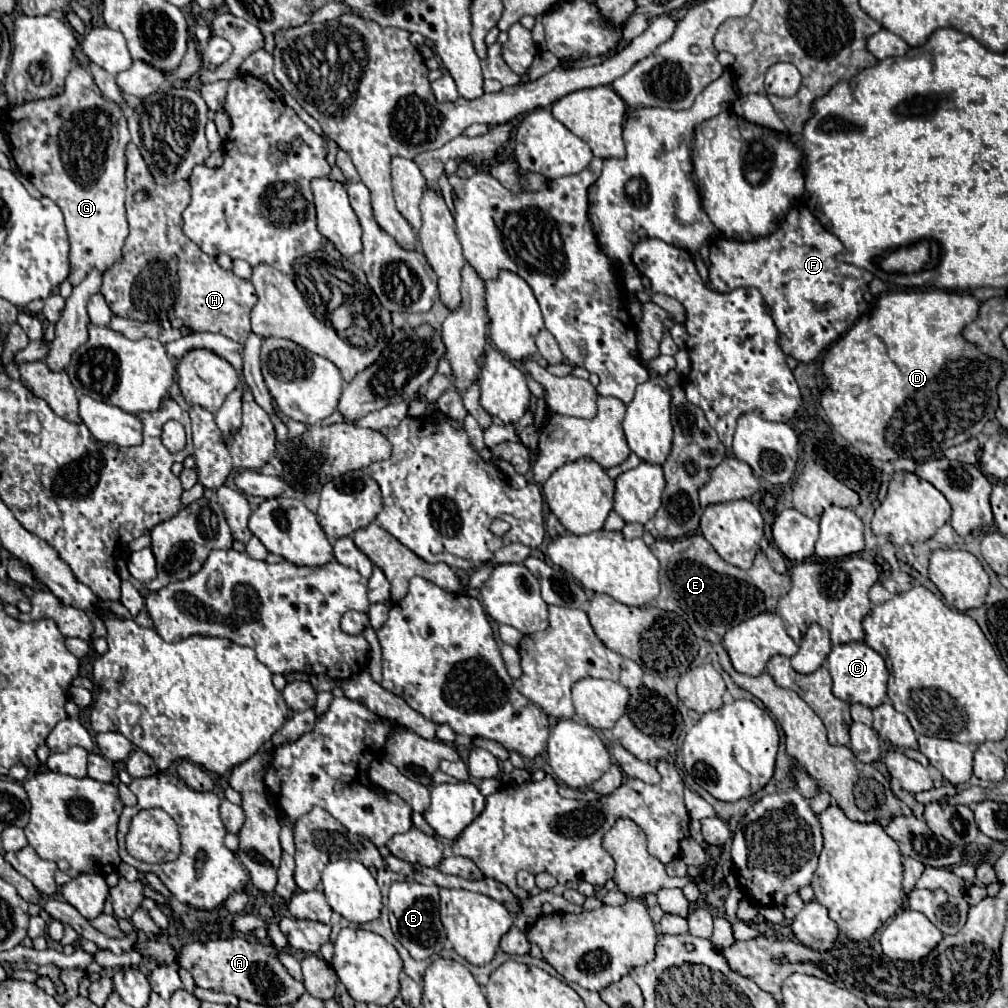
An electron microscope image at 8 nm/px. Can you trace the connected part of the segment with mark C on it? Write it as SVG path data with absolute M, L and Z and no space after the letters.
M848 642L840 646L832 646L832 652L828 654L828 672L834 680L832 692L850 704L864 704L868 708L876 708L882 704L886 696L886 682L888 682L888 670L878 652L874 652L864 642Z

